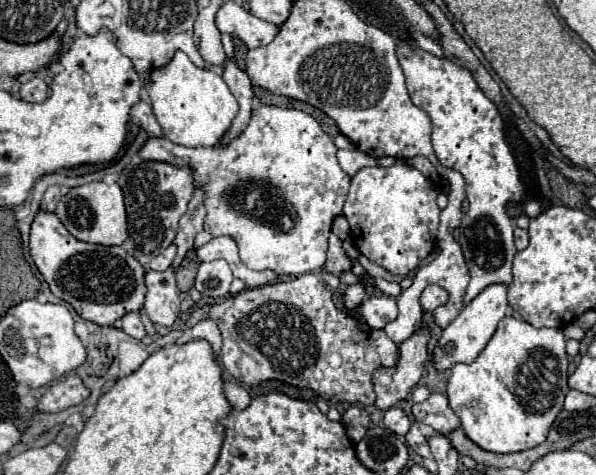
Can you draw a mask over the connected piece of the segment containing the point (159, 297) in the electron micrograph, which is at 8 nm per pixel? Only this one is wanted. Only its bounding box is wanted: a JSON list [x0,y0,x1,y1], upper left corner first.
[144,270,180,328]

